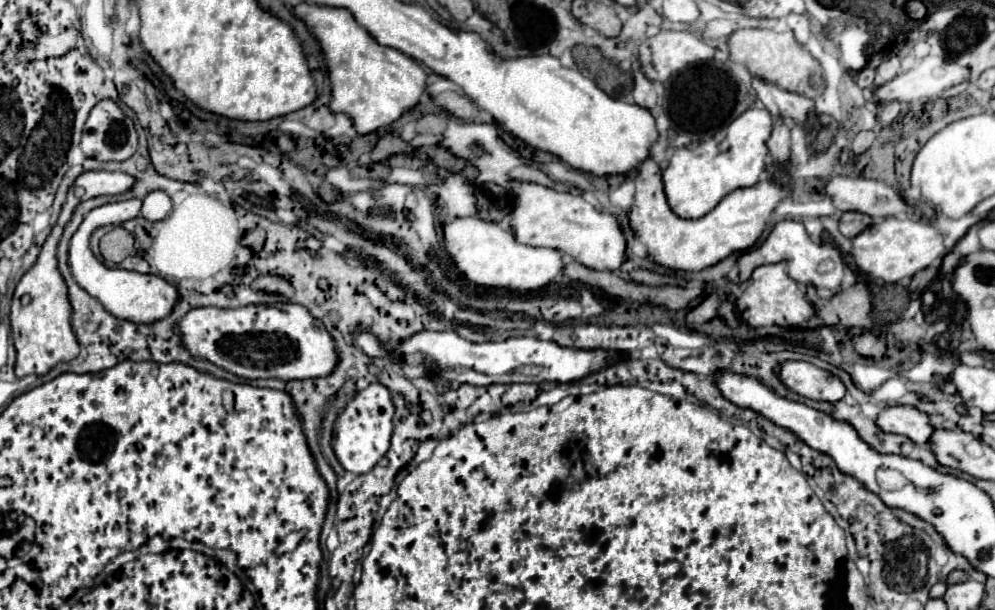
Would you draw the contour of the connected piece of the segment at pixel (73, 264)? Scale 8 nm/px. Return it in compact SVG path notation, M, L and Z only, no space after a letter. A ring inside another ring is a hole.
M129 199L123 203L113 203L113 205L101 205L91 209L83 223L79 225L77 233L71 237L69 243L69 269L73 279L77 281L79 287L83 287L91 297L95 297L111 315L117 315L119 319L127 319L133 323L151 323L157 319L163 319L169 315L173 309L173 303L177 301L177 291L175 285L165 283L165 279L157 275L143 275L137 271L125 271L125 269L107 269L101 261L97 261L89 249L89 239L91 233L101 227L101 225L115 225L123 223L127 219L133 219L141 211L141 201L139 199Z

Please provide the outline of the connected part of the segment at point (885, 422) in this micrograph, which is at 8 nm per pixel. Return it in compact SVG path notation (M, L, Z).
M907 405L885 409L879 415L877 425L887 433L907 435L913 443L919 443L919 445L929 443L933 431L935 431L927 413L923 413L915 407L907 407Z

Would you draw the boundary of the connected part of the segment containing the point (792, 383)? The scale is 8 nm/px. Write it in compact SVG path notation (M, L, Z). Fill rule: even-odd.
M805 361L783 363L779 375L789 389L797 391L801 397L807 399L835 403L841 401L847 393L847 387L839 377Z

